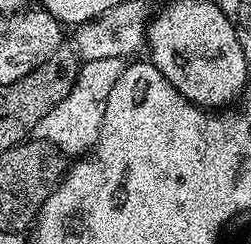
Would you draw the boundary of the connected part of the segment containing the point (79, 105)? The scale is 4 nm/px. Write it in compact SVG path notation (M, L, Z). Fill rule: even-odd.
M114 57L85 62L78 73L78 81L74 81L74 89L70 89L70 97L62 97L62 101L38 121L35 138L54 144L66 157L83 156L96 143L106 113L106 97L110 97L110 89L118 85L118 77L122 77L125 66L124 59Z

